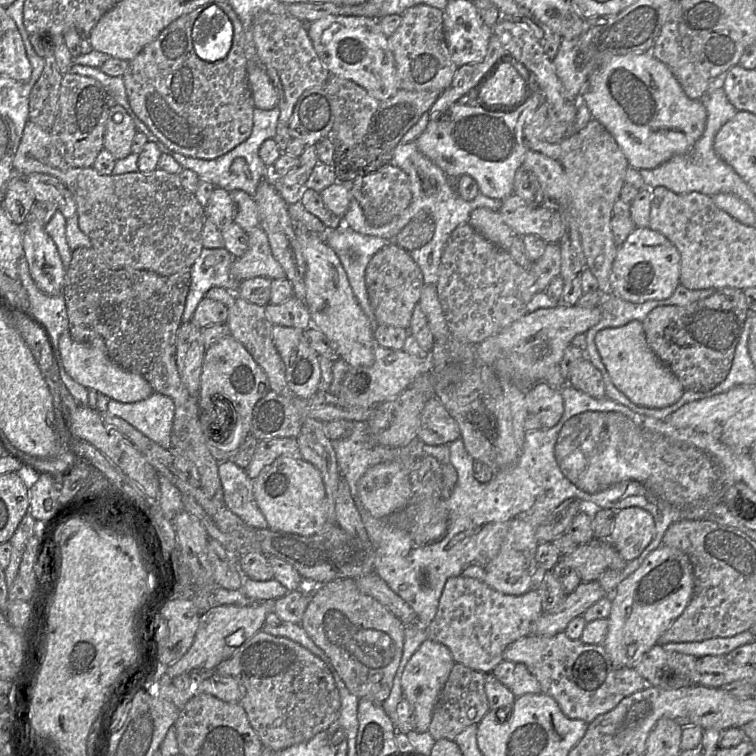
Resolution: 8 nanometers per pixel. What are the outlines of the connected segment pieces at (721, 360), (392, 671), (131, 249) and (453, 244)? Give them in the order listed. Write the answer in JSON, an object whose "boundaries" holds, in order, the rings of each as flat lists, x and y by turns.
{"boundaries":[[[725,287,689,305,657,307,642,325,650,350,675,374,684,392,707,392,727,377,749,312,743,290]],[[353,579,317,586,300,626,326,654,352,694,379,703,388,698,403,655,405,626,378,601,362,593]],[[29,120,23,130,12,165,14,170,22,176,31,173,52,175,70,190,77,205,79,228,90,239,91,247,100,254,111,269,132,268,169,276,190,271,204,248,202,230,204,221,207,219,204,207,200,205,194,194,182,186,177,174,157,168,148,173,136,171,119,175,103,175,93,167,74,167,61,156,51,133]],[[469,223,457,226,444,247,436,283,437,295,449,332,455,339,471,344,479,344,488,337,498,334,524,316,532,297,538,292,545,291,551,280,560,276,560,273,561,251,556,243,547,243,543,255,524,269,515,263,508,251,487,240]]]}

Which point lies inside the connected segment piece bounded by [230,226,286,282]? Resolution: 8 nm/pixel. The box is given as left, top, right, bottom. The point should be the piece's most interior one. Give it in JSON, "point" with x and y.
{"point":[258,261]}

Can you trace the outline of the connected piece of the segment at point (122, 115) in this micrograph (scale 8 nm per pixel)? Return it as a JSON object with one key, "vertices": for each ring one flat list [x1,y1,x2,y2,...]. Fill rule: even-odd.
{"vertices":[[120,105,112,106,106,121,104,148,109,150,116,160,127,157,132,153,132,141,137,131,127,111]]}

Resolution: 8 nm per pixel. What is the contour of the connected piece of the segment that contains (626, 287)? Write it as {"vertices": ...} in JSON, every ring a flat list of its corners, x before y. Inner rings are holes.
{"vertices":[[636,227,618,247,610,275,611,292,631,303,667,299,680,285,680,260,679,251,663,234]]}

